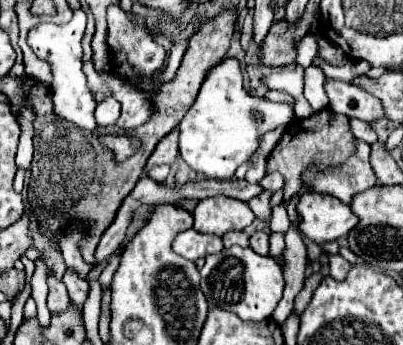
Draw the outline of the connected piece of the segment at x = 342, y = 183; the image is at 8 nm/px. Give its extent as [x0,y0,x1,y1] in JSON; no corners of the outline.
[308,140,378,204]

